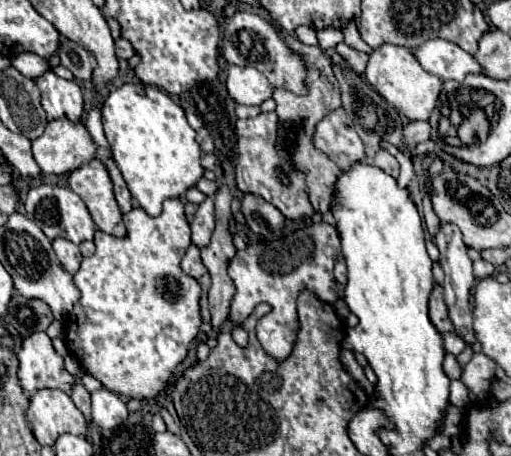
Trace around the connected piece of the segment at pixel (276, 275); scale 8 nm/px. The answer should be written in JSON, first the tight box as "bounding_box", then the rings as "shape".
{"bounding_box":[227,223,341,325],"shape":[[[311,223],[305,225],[277,241],[259,241],[257,245],[247,245],[243,251],[237,251],[235,257],[229,261],[227,273],[235,285],[235,295],[229,305],[229,319],[239,325],[243,319],[249,317],[255,305],[269,303],[273,309],[293,309],[293,301],[297,301],[297,295],[303,287],[309,287],[321,301],[335,303],[339,299],[337,295],[337,283],[333,277],[333,265],[341,257],[341,243],[337,237],[337,229],[329,223]]]}

